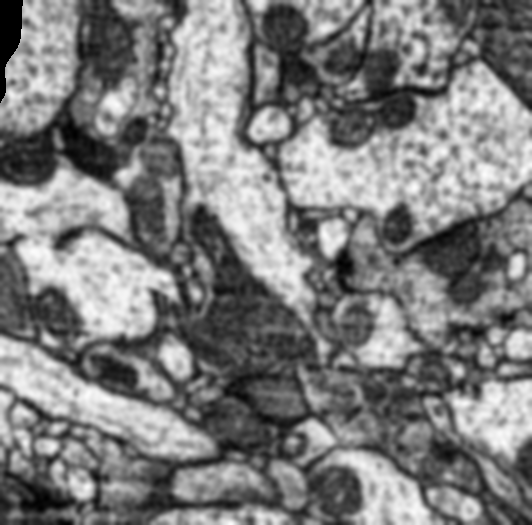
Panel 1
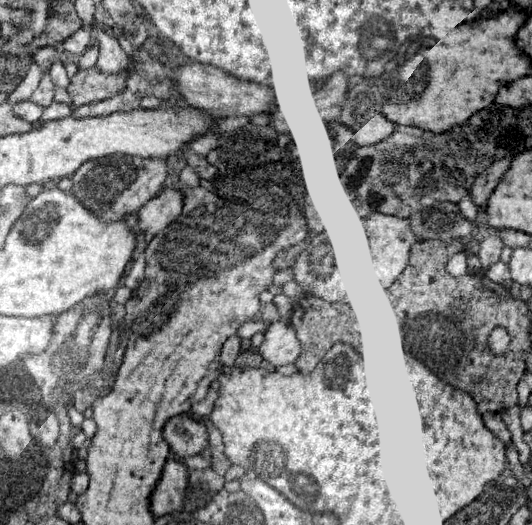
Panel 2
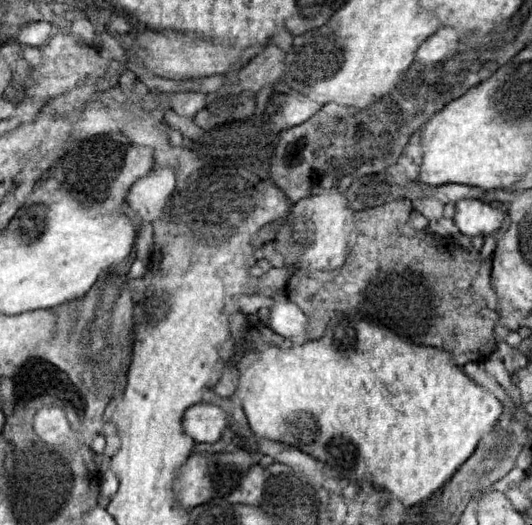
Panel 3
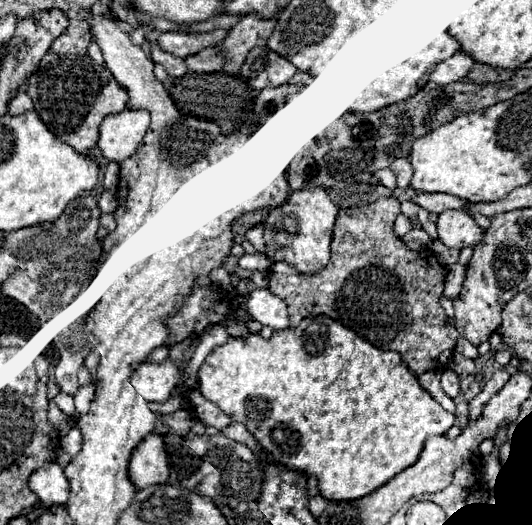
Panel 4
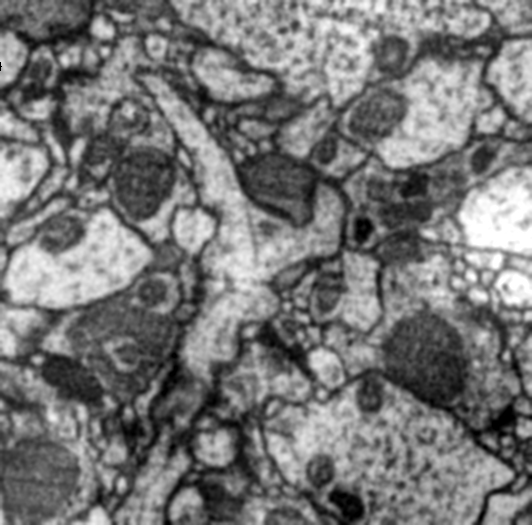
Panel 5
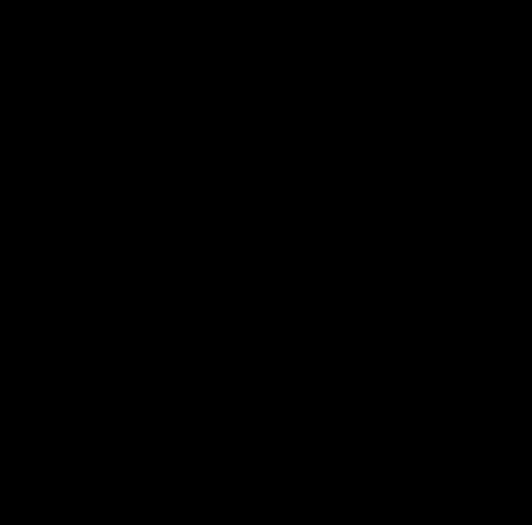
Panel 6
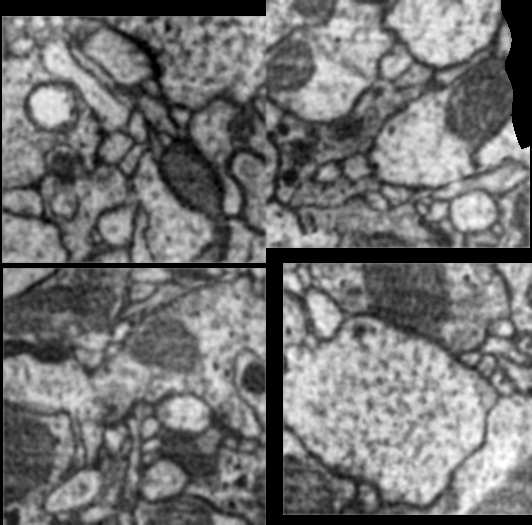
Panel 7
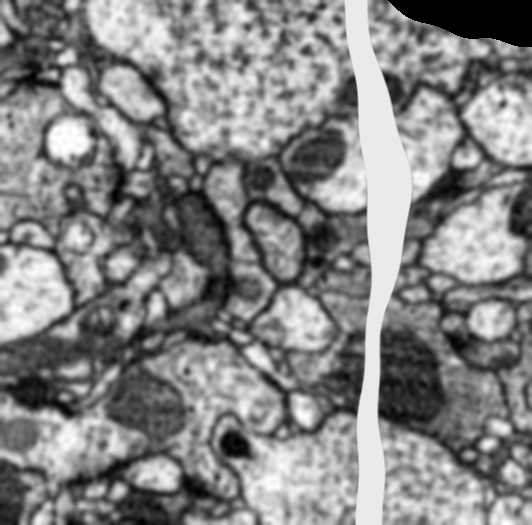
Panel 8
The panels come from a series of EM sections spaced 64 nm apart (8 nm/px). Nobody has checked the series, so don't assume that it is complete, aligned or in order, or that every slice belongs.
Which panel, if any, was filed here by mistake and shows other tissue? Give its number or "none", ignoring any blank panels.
none

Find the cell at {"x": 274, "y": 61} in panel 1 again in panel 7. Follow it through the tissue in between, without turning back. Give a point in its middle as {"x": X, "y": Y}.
{"x": 165, "y": 478}

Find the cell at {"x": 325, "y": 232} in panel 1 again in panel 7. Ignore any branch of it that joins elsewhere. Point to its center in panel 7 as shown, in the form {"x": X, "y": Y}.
{"x": 327, "y": 315}

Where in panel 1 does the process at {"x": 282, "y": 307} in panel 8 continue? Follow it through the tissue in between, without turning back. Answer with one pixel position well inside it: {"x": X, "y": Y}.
{"x": 374, "y": 327}

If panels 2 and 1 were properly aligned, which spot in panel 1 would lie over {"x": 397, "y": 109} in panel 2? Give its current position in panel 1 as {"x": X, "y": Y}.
{"x": 331, "y": 456}

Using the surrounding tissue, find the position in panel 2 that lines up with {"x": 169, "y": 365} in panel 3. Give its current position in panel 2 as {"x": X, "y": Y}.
{"x": 156, "y": 373}

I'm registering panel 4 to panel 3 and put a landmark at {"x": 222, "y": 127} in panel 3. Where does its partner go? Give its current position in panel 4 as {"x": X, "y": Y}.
{"x": 208, "y": 75}

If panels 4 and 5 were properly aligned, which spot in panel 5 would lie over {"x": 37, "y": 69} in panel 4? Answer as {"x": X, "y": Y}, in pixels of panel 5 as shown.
{"x": 119, "y": 161}

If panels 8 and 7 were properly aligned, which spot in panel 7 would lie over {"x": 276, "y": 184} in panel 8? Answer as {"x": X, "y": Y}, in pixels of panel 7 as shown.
{"x": 253, "y": 135}

